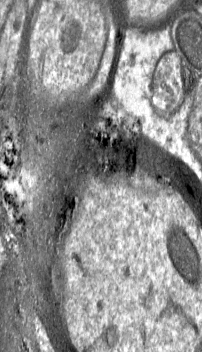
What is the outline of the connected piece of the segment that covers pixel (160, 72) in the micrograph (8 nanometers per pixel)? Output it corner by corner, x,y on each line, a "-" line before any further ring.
175,50
166,52
154,70
151,104
159,115
169,117
179,108
184,97
182,60

